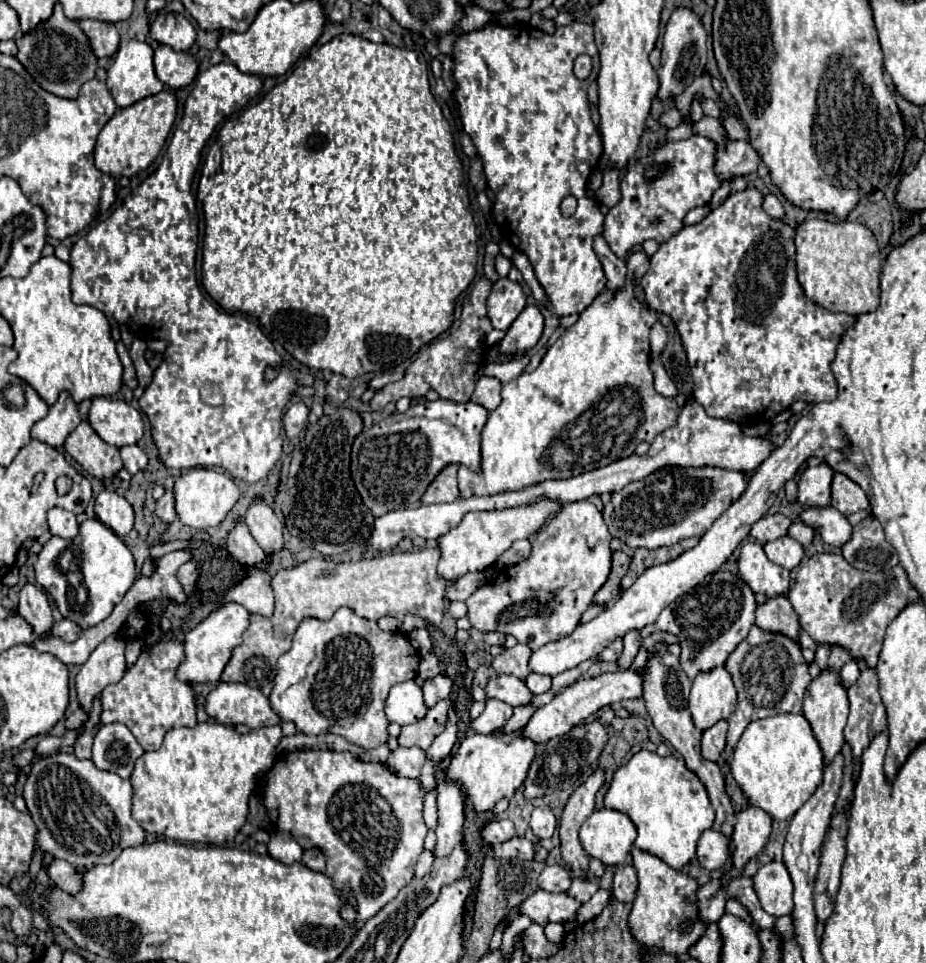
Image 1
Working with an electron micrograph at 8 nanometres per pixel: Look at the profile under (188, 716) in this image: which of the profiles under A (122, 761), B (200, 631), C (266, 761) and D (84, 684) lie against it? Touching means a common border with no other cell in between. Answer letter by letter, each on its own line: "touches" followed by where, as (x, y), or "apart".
A: touches (129, 730)
B: touches (179, 664)
C: touches (166, 732)
D: touches (114, 683)

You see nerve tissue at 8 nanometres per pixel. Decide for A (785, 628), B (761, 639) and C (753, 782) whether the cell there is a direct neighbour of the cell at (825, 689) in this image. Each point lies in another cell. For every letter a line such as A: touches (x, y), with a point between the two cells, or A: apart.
A: apart
B: touches (803, 696)
C: touches (815, 738)

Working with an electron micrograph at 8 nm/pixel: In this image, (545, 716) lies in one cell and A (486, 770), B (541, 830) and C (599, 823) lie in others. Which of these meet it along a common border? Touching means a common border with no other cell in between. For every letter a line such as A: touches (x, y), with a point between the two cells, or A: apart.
A: touches (526, 738)
B: apart
C: apart

